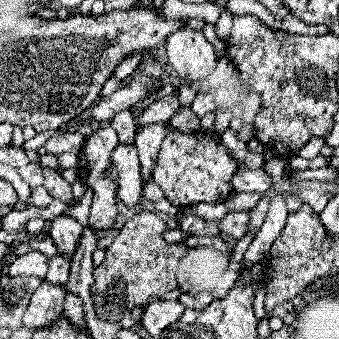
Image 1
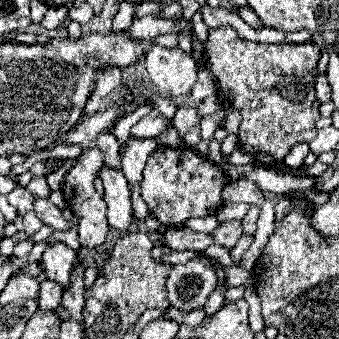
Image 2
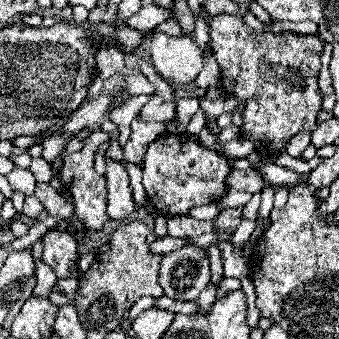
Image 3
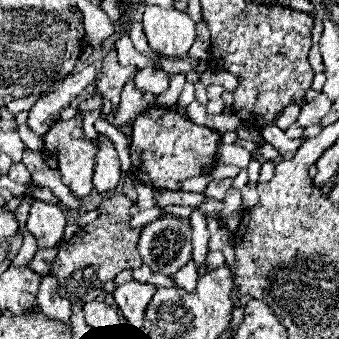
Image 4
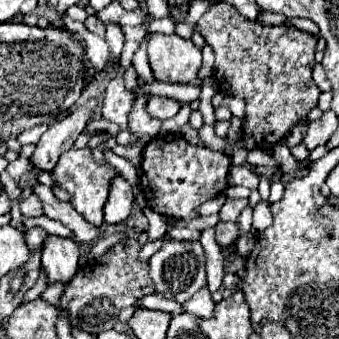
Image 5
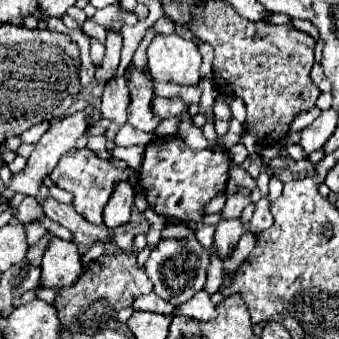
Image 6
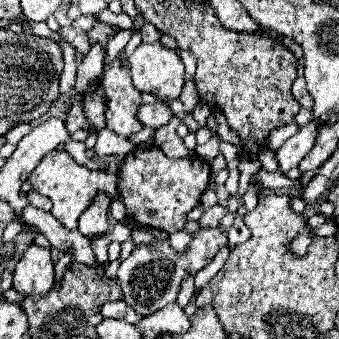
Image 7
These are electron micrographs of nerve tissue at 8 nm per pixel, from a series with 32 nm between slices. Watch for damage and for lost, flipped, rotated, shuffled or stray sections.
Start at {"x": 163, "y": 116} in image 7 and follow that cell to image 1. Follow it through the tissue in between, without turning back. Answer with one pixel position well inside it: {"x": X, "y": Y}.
{"x": 162, "y": 110}

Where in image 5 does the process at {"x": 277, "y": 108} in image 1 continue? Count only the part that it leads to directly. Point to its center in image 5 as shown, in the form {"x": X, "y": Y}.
{"x": 271, "y": 68}

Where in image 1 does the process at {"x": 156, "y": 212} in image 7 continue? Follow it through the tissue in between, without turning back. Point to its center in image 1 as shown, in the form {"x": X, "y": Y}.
{"x": 192, "y": 168}

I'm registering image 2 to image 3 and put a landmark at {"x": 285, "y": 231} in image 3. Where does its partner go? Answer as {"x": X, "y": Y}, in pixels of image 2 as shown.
{"x": 286, "y": 240}

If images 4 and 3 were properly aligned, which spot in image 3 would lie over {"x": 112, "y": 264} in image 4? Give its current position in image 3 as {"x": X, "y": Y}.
{"x": 128, "y": 295}

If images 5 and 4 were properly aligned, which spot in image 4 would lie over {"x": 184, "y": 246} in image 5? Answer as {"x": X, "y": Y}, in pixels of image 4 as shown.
{"x": 171, "y": 221}

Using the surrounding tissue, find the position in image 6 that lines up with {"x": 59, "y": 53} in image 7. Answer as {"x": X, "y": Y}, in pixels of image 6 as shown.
{"x": 75, "y": 49}

